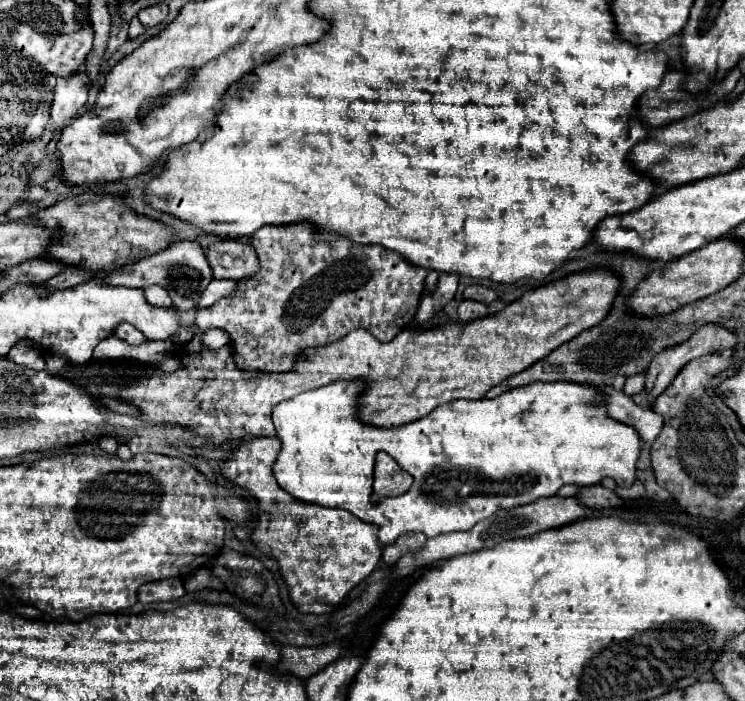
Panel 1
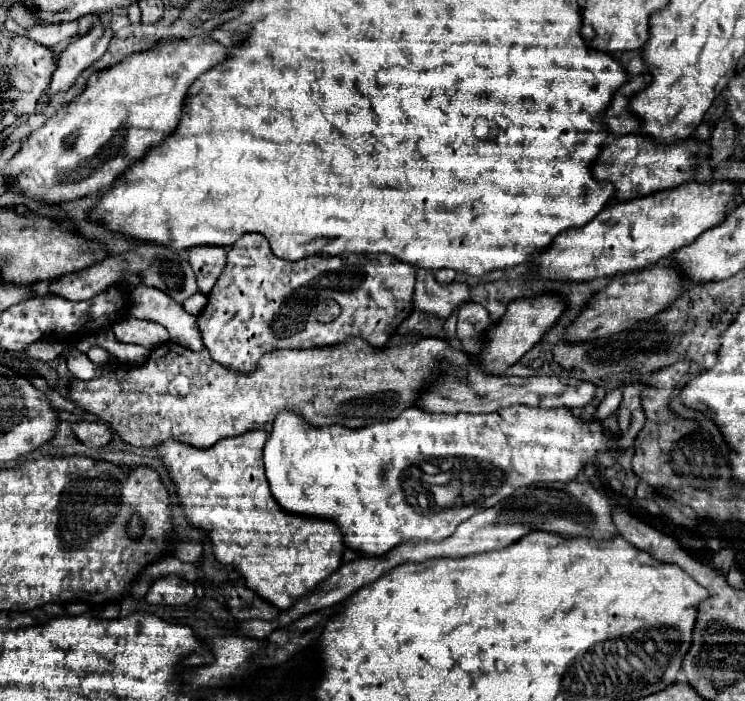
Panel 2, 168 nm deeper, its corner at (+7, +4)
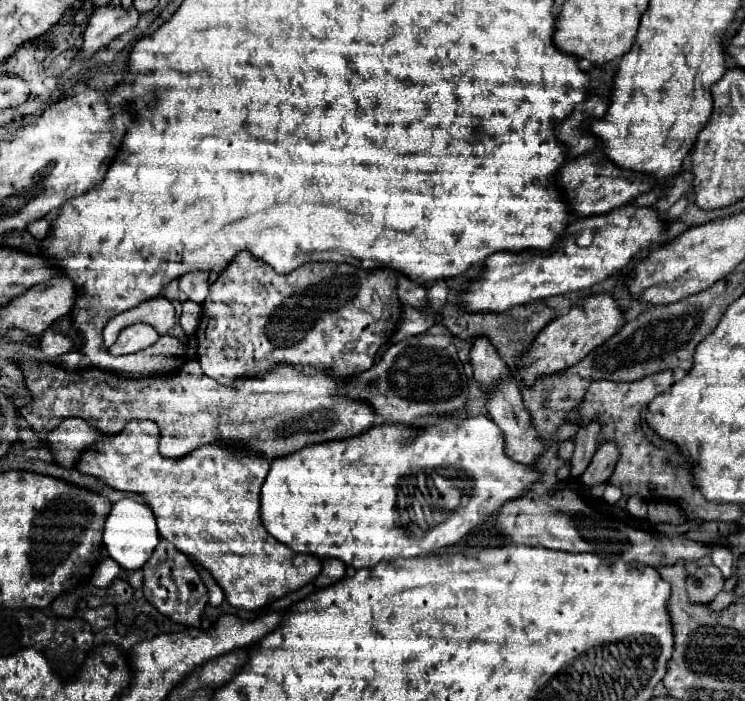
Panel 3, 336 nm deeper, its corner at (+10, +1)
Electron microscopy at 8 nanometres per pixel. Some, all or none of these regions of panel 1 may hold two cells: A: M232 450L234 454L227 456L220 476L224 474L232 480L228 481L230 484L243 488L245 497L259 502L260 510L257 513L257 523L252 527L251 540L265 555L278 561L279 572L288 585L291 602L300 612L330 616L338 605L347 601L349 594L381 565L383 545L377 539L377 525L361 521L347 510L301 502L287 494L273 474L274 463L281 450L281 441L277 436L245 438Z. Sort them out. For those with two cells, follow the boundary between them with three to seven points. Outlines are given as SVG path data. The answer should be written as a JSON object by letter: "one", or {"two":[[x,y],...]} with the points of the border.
{"A":"one"}

